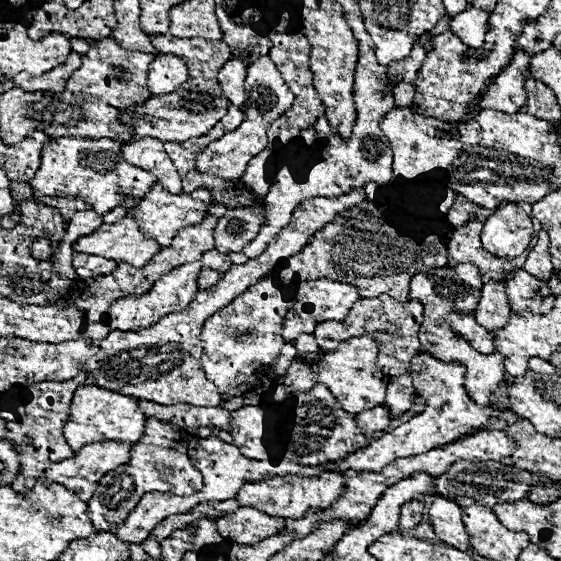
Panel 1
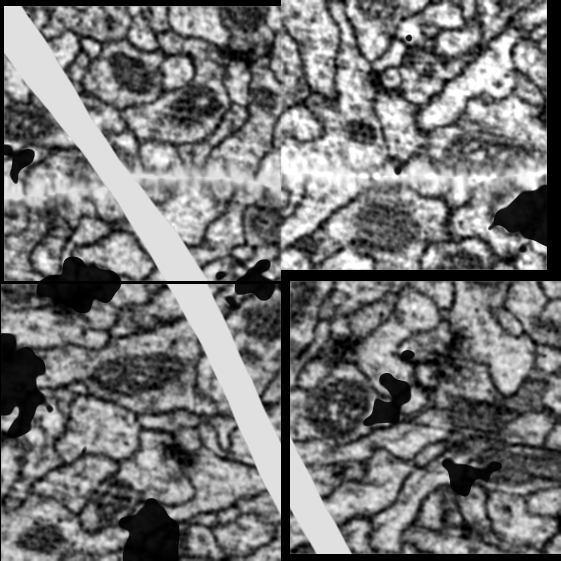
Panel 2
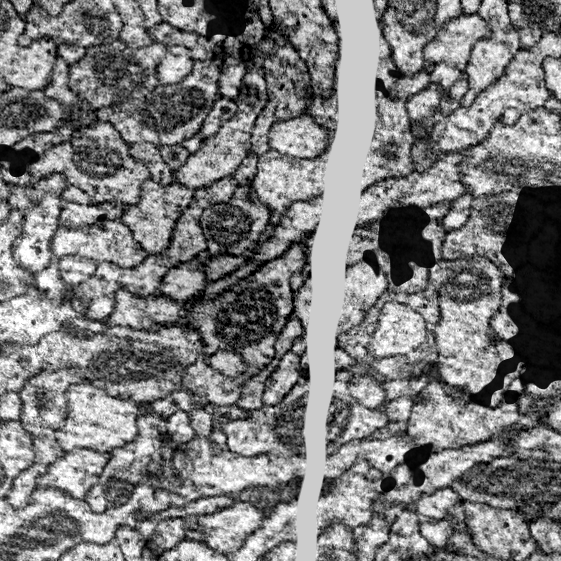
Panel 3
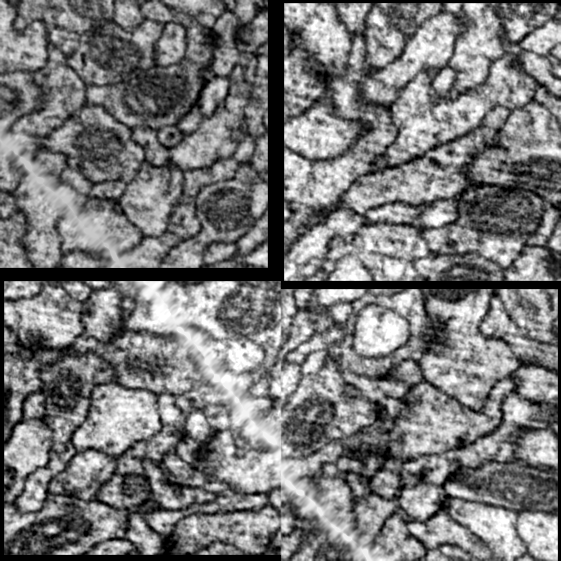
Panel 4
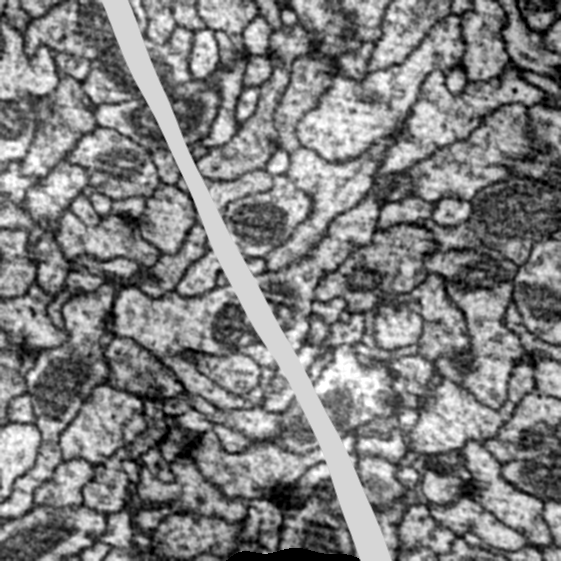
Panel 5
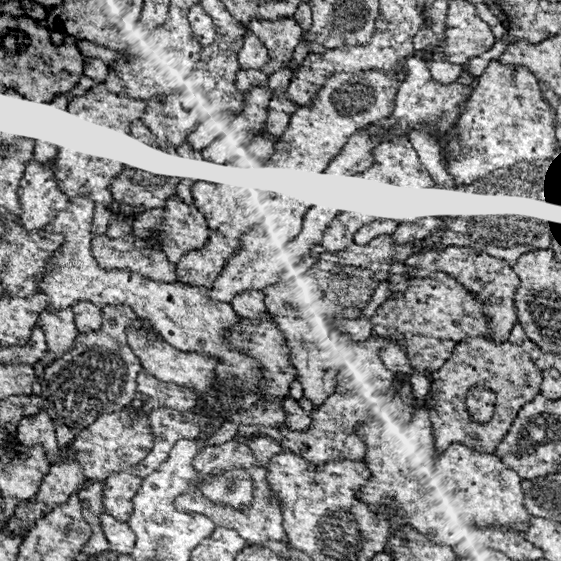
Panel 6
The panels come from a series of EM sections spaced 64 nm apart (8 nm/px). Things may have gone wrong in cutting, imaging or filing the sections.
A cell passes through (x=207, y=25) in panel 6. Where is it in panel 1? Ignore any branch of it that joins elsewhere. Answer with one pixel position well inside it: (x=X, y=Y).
(x=168, y=73)

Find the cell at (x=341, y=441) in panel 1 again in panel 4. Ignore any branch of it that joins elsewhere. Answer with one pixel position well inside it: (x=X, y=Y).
(x=324, y=409)

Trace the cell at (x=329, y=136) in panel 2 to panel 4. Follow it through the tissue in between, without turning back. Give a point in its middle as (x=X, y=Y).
(x=309, y=186)

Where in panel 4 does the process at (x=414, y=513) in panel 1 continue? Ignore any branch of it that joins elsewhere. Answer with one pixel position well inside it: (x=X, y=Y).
(x=394, y=544)

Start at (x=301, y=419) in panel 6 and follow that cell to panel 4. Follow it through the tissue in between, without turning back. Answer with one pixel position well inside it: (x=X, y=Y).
(x=282, y=386)

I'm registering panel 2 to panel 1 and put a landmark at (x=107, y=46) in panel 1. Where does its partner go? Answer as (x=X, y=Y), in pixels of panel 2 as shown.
(x=115, y=45)

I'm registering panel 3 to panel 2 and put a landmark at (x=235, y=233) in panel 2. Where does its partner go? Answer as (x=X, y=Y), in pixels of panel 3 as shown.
(x=194, y=238)

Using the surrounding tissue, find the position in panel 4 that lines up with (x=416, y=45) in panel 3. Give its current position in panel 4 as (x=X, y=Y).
(x=397, y=41)

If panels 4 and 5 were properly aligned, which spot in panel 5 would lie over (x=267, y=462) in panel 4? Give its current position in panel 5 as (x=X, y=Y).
(x=245, y=469)

